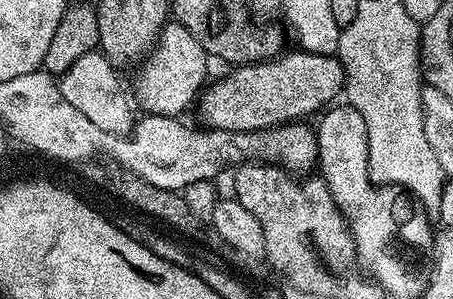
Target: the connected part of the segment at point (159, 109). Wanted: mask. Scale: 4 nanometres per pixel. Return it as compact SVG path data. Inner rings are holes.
M168 22L163 28L163 33L159 36L159 41L155 47L147 55L146 60L138 65L139 77L135 80L135 92L133 88L133 96L143 107L144 113L152 116L174 116L178 117L179 112L183 112L193 101L200 95L201 89L204 87L203 79L207 76L207 60L209 61L209 53L201 46L201 42L197 42L197 38L193 38L193 34L189 30L185 30L185 26L174 22Z

